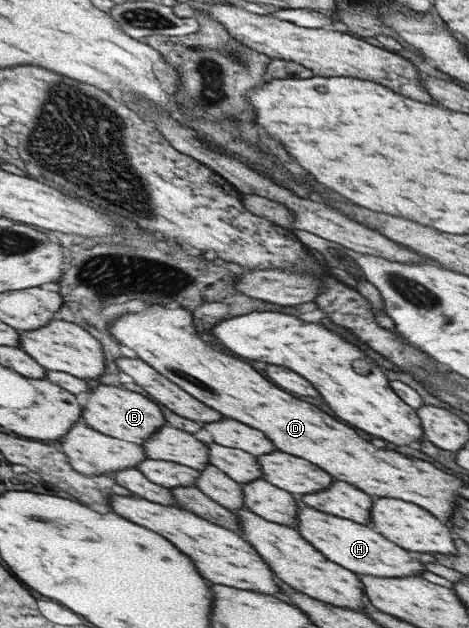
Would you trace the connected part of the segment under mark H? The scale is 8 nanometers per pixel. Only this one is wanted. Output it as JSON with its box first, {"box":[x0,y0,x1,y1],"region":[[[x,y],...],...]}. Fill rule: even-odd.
{"box":[296,505,424,577],"region":[[[299,505],[296,515],[297,531],[307,539],[317,551],[321,551],[329,561],[361,573],[361,575],[381,575],[381,577],[401,577],[401,575],[419,575],[424,567],[415,561],[409,551],[397,547],[395,543],[389,543],[383,535],[371,531],[369,527],[363,527],[359,523],[353,523],[349,519],[339,519],[335,515],[327,515],[323,511],[315,511],[307,505]]]}

